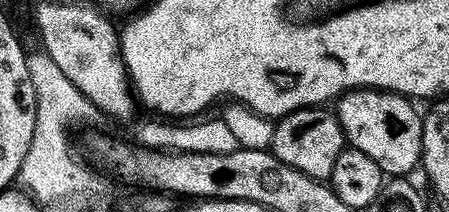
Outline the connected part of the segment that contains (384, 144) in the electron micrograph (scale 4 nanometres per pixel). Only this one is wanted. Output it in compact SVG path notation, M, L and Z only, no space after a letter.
M353 88L335 101L334 111L344 131L344 139L349 145L362 154L370 154L374 162L383 170L385 177L404 178L408 172L417 171L422 157L421 113L411 99L398 92L390 92L378 88Z

